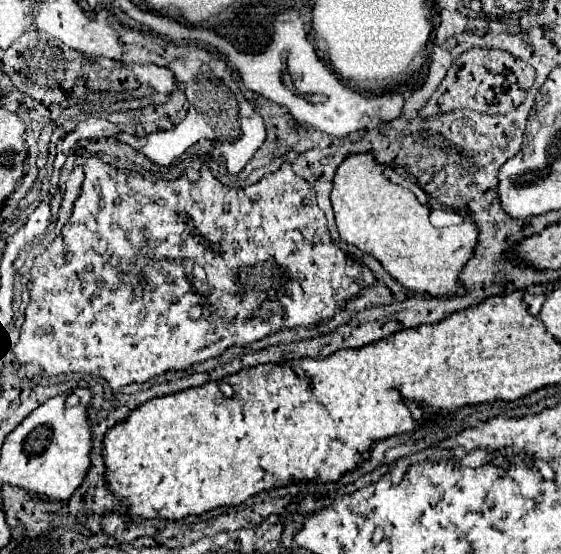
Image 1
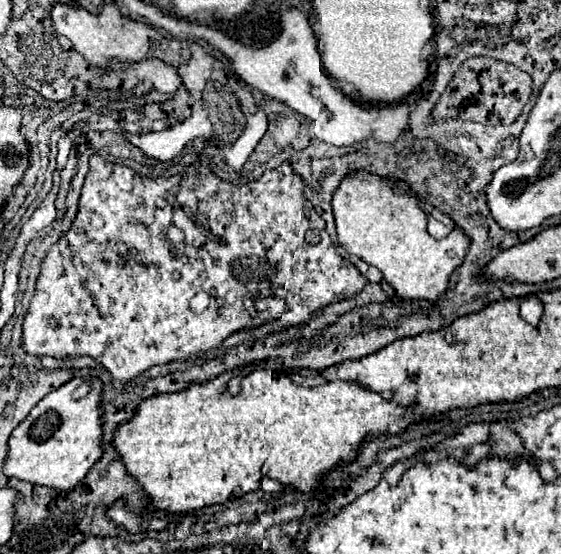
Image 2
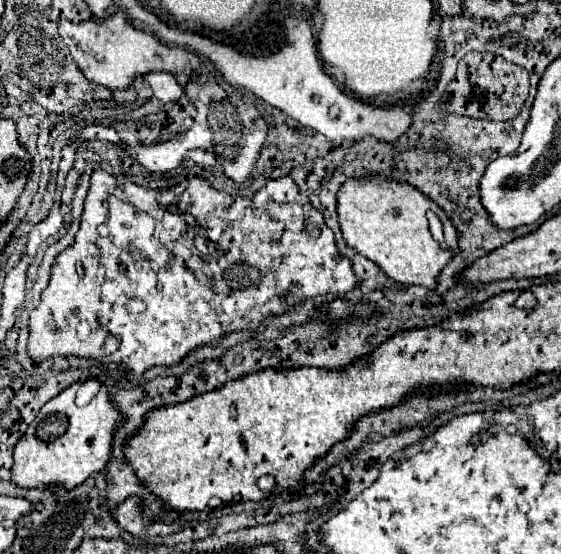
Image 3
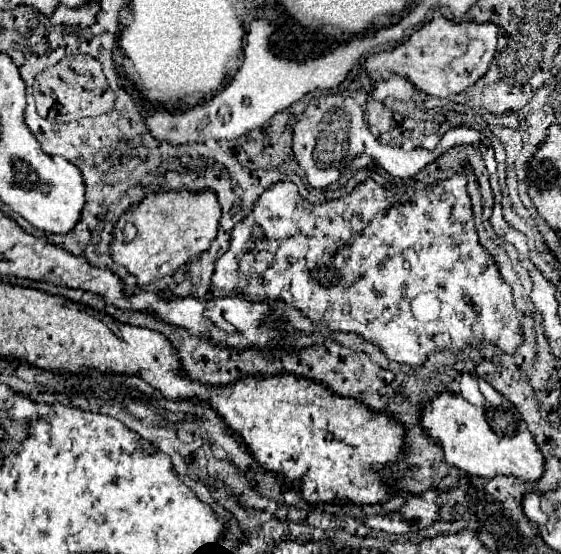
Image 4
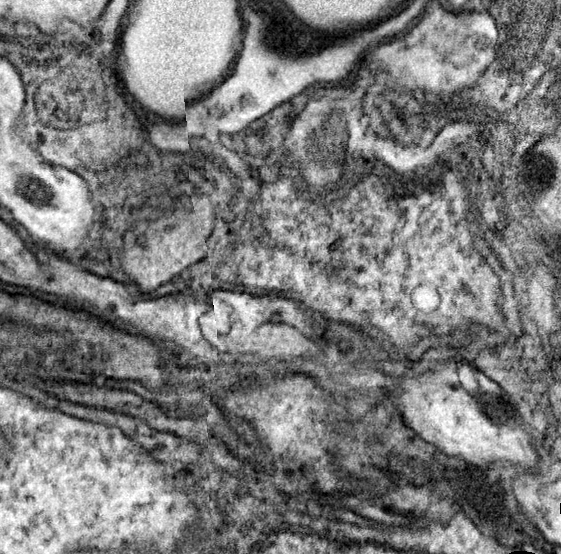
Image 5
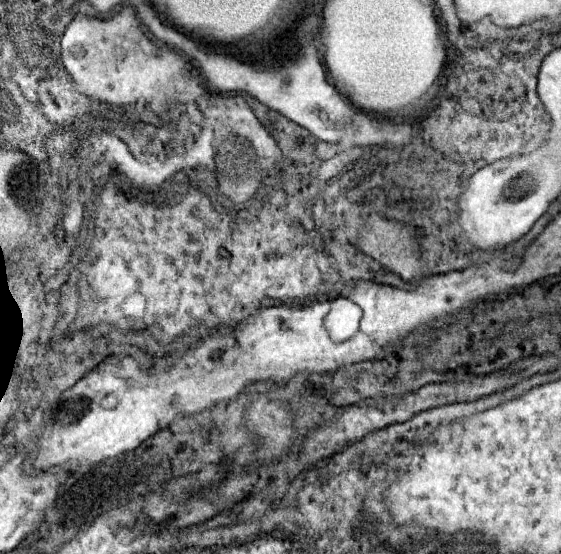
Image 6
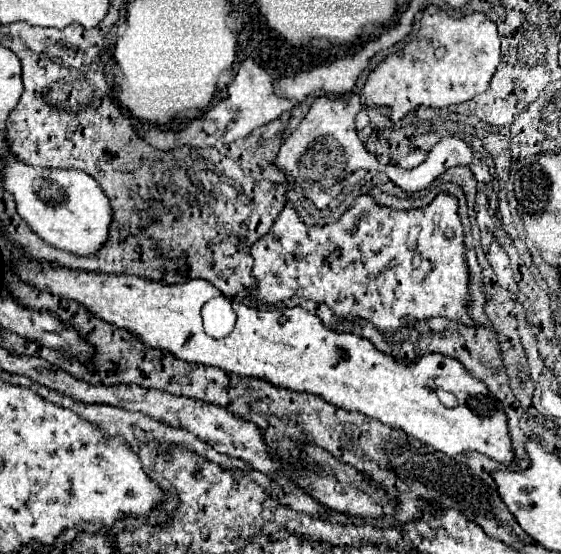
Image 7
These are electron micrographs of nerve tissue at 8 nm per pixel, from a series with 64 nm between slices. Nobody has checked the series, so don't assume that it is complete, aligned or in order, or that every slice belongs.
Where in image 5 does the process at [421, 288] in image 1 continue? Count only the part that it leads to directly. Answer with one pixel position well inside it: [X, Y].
[175, 243]

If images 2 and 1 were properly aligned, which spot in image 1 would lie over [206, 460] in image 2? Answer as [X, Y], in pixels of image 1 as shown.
[205, 467]

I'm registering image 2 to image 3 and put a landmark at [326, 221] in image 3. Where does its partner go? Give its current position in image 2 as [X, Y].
[325, 228]

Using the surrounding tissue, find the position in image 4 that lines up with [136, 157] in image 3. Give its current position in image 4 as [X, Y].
[424, 157]

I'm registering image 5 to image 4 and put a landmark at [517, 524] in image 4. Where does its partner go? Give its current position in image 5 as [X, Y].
[516, 516]

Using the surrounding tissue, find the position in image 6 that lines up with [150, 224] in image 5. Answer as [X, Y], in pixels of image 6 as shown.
[411, 216]

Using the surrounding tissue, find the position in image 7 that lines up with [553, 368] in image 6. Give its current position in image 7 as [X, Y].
[7, 368]

